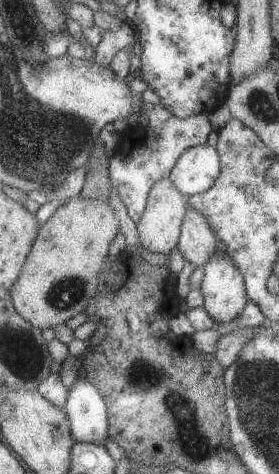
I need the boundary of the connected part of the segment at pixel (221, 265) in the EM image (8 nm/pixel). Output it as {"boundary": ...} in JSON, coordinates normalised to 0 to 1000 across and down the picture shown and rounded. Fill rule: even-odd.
{"boundary":[[[785,521],[778,532],[753,536],[746,553],[724,561],[724,595],[717,595],[713,616],[728,631],[724,648],[738,654],[738,662],[767,675],[767,679],[803,684],[828,679],[839,671],[864,665],[875,652],[885,622],[878,620],[875,595],[860,570],[846,565],[846,557],[832,557],[832,544]]]}

